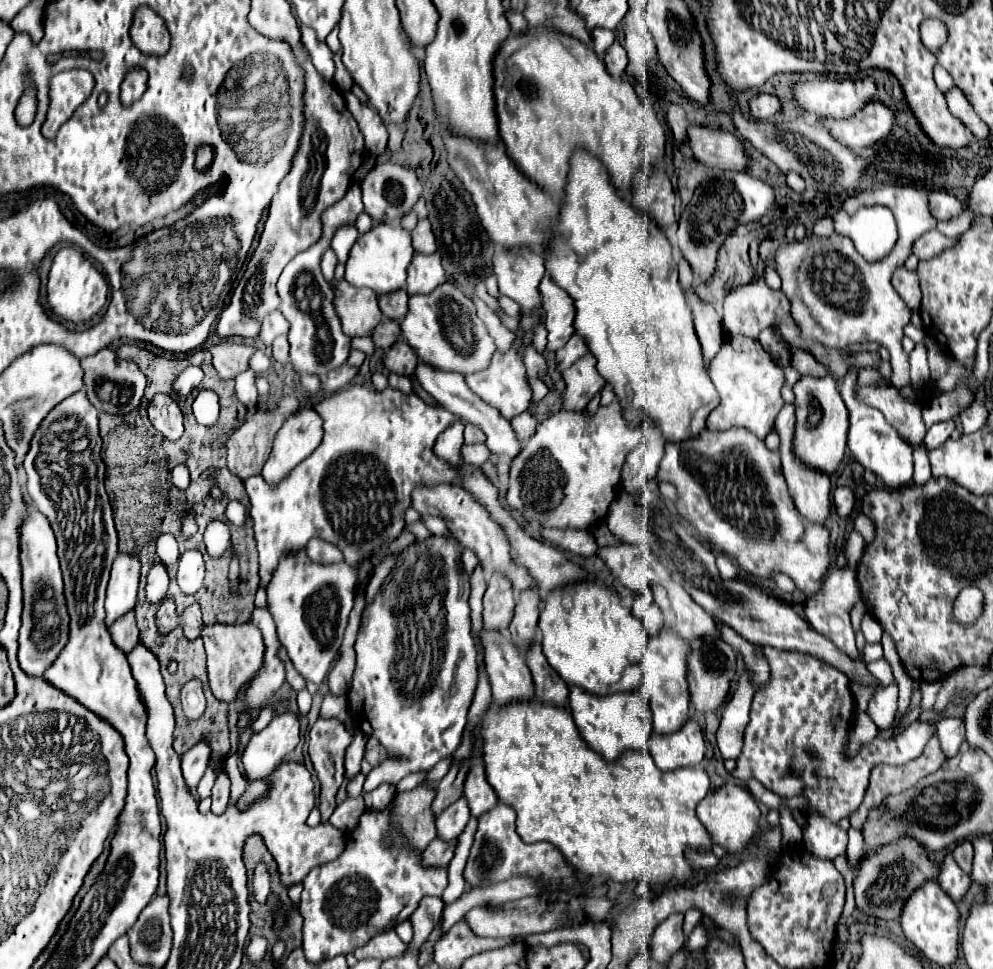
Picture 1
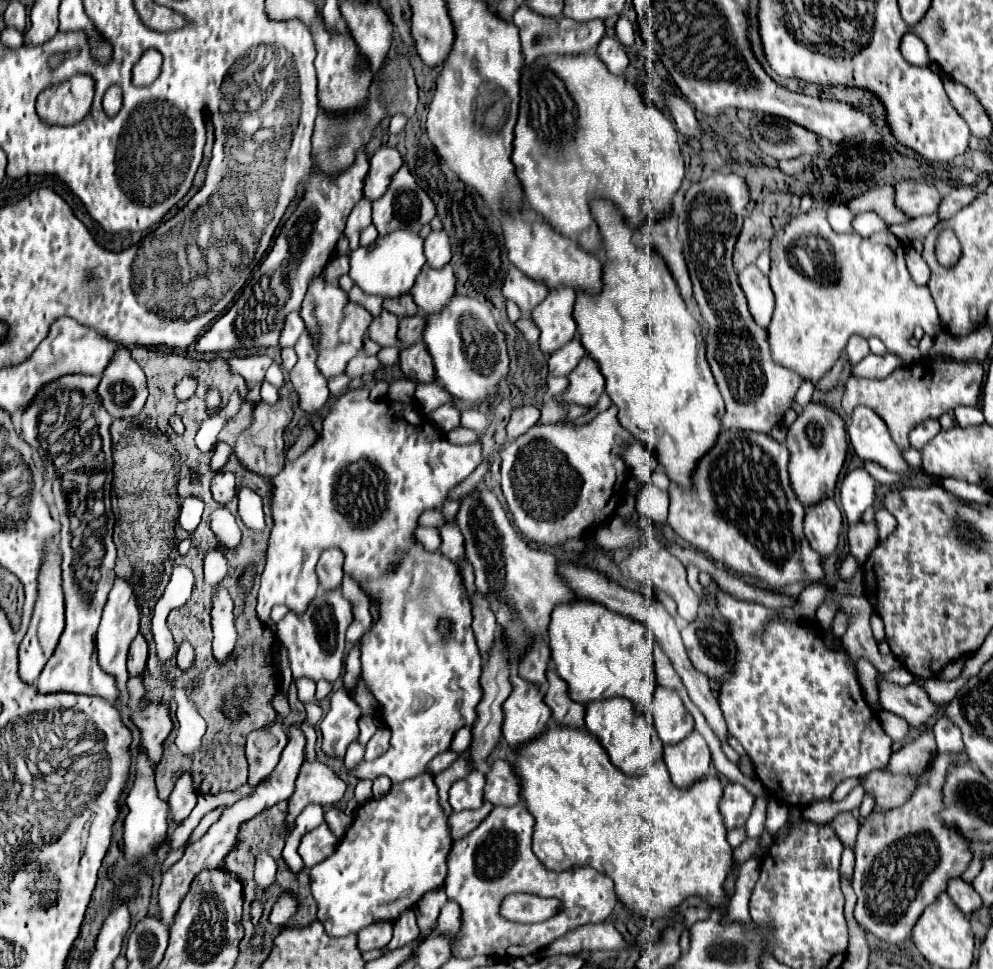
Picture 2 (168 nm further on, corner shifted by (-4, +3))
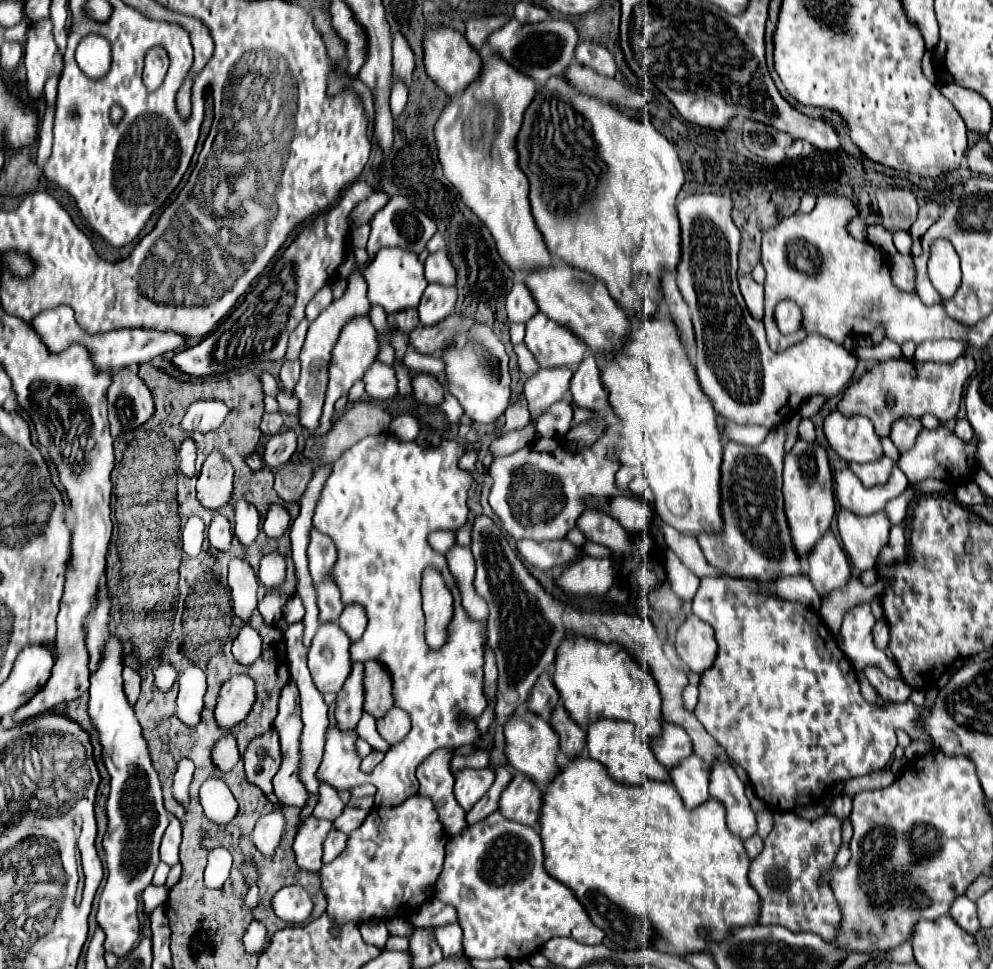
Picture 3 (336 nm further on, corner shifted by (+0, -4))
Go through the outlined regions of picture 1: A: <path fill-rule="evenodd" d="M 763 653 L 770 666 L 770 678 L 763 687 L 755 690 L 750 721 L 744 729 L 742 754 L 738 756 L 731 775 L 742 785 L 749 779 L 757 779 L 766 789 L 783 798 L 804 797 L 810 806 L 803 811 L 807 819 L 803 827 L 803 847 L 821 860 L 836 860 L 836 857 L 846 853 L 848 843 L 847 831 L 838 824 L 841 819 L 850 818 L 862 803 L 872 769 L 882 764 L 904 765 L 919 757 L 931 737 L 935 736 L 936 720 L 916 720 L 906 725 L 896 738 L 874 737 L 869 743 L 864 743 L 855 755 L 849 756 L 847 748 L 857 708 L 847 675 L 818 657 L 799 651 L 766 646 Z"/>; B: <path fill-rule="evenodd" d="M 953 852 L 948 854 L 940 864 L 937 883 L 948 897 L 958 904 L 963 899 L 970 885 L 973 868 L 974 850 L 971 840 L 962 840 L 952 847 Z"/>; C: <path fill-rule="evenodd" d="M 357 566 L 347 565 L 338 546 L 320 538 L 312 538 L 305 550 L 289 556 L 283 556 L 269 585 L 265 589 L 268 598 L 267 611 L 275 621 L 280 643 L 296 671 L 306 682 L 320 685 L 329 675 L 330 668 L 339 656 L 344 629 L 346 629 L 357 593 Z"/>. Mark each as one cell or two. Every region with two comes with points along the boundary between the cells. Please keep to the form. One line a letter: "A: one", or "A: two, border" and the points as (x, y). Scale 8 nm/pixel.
A: one
B: two, border (951, 853), (955, 862), (970, 876)
C: two, border (305, 550), (304, 552), (316, 563), (329, 564), (343, 560)

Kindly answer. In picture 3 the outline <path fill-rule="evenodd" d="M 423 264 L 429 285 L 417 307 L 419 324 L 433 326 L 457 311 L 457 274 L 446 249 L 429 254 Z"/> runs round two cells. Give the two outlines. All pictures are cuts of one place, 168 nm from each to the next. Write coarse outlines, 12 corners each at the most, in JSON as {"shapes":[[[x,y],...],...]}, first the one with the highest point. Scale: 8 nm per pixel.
{"shapes":[[[447,250],[428,255],[428,284],[456,286],[457,274]],[[429,284],[419,324],[433,326],[457,311],[457,289]]]}

